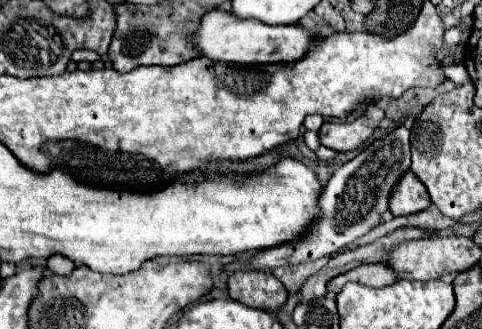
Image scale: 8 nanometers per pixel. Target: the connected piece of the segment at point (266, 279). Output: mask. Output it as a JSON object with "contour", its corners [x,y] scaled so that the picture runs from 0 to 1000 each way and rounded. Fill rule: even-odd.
{"contour":[[[490,824],[473,842],[473,891],[485,915],[498,915],[515,933],[548,939],[548,945],[577,945],[593,909],[593,872],[552,824]]]}

